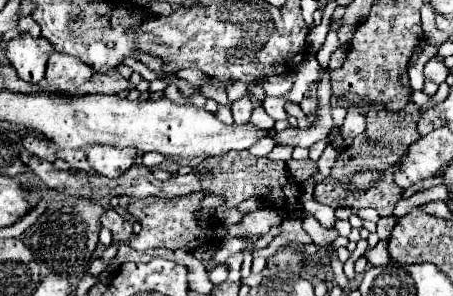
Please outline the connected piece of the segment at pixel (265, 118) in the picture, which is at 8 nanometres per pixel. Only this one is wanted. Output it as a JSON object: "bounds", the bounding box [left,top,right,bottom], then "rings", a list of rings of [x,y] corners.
{"bounds":[250,103,275,130],"rings":[[[258,103],[258,105],[254,107],[250,121],[257,127],[262,127],[262,129],[268,130],[274,129],[275,125],[275,121],[269,115],[267,115],[262,106],[262,103]]]}

